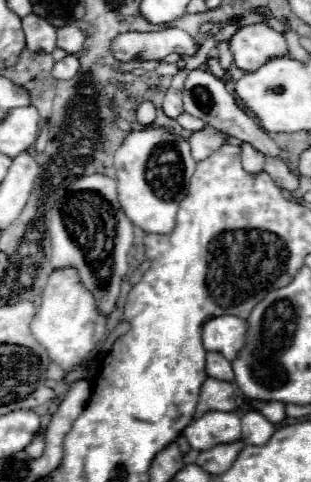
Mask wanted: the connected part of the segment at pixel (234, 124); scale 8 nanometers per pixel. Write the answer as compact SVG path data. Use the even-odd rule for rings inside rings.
M194 69L194 71L188 73L186 83L184 83L184 111L202 119L202 121L206 121L206 125L210 125L214 129L220 129L220 131L228 133L230 137L236 137L244 143L252 143L252 147L256 147L256 151L264 153L266 157L282 157L280 147L258 125L254 115L250 115L244 107L240 107L236 97L226 91L224 83L218 77L214 77L212 73L208 73L206 69Z

